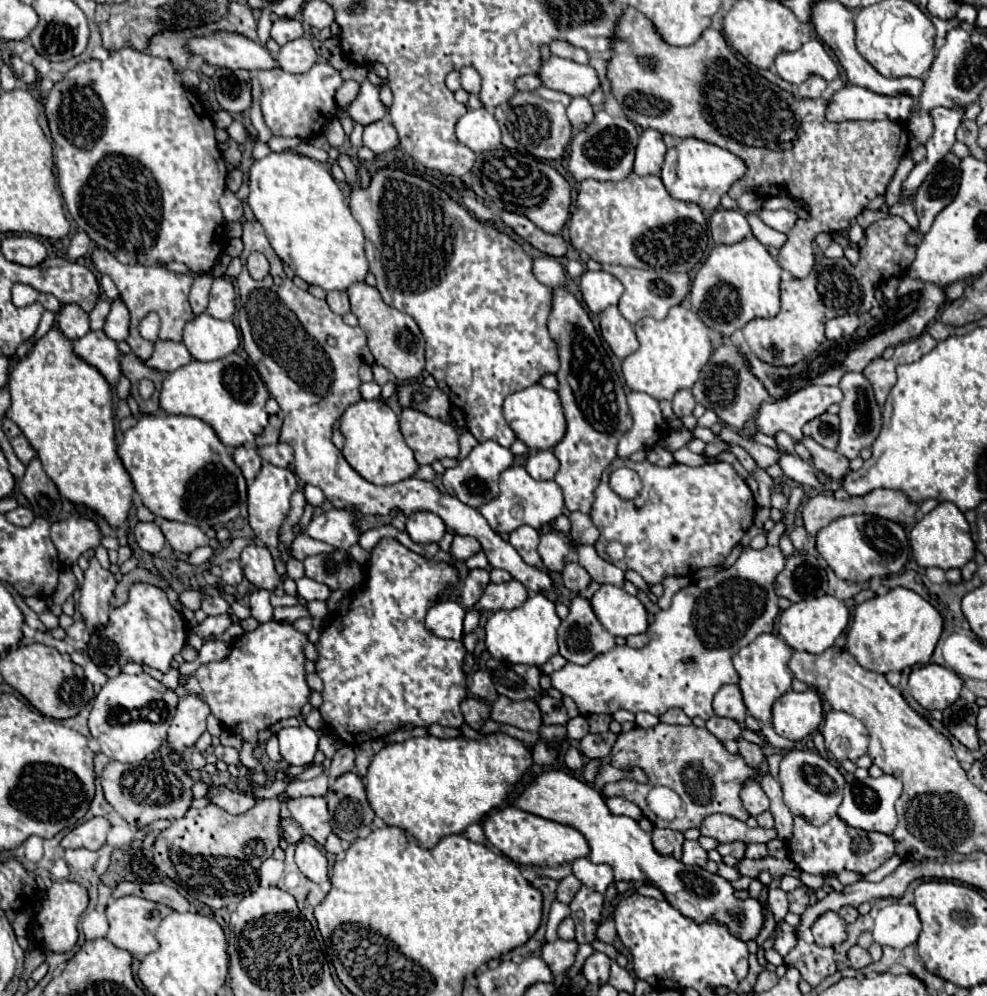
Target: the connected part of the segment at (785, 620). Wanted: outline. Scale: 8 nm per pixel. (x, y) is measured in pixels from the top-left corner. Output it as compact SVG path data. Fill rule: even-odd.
M823 595L817 599L805 599L805 601L793 603L789 609L781 611L779 635L795 651L823 653L825 649L829 649L833 645L833 641L845 631L847 625L849 625L849 609L845 607L845 603L831 595Z

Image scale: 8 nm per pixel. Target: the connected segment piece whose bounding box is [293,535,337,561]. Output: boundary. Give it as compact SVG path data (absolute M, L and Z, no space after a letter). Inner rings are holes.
M297 535L295 541L293 541L293 557L303 561L305 557L309 555L319 555L319 553L333 553L337 551L335 547L331 545L325 545L323 541L317 541L317 539L311 539L309 535Z

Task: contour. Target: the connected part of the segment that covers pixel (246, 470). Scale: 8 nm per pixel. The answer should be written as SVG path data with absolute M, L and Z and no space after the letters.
M245 445L237 447L233 453L233 459L239 465L239 469L243 471L243 477L247 479L247 483L253 481L253 477L261 471L261 457L259 457L257 449L253 449L253 447L245 447Z

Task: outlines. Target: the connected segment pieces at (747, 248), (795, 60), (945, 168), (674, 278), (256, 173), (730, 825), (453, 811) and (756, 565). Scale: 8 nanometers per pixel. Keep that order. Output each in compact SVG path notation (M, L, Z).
M753 235L737 245L717 245L693 279L691 305L707 327L729 337L755 317L775 317L779 313L781 273L783 269Z
M817 39L807 41L801 49L793 53L781 53L775 59L775 69L781 79L799 85L809 75L821 75L827 83L839 77L839 69L835 61L825 51L823 43Z
M949 153L935 171L923 181L915 193L915 213L919 219L919 233L931 229L933 219L943 211L957 195L959 189L959 157Z
M603 265L603 271L615 275L623 287L625 293L619 299L619 313L635 325L643 317L653 319L665 319L667 311L675 305L681 305L685 297L689 295L689 275L687 273L665 273L665 271L641 271L635 267L621 267L621 265Z
M291 149L269 153L249 167L249 207L263 225L275 253L297 277L325 291L347 289L367 275L363 229L353 219L347 199L323 163Z
M709 815L703 825L701 825L701 835L713 837L719 843L733 843L742 841L743 843L769 843L771 839L777 839L775 829L749 829L743 821L737 821L735 817L729 815Z
M503 733L487 735L479 741L467 737L411 737L405 743L391 743L383 747L373 757L367 773L367 797L379 819L411 833L421 847L431 849L439 843L441 837L463 833L469 825L483 821L487 813L501 807L507 801L511 789L521 781L531 765L531 747L527 747L521 739Z
M767 545L761 551L751 547L743 549L735 565L731 565L729 569L717 571L709 579L695 581L673 595L671 607L667 611L659 611L649 623L647 647L633 649L623 645L623 647L615 647L605 655L597 655L589 665L567 663L561 671L551 673L551 685L563 695L571 697L583 717L589 717L593 713L613 715L619 709L627 709L631 713L645 711L655 717L661 717L665 711L679 707L685 711L687 717L691 719L701 717L707 721L713 715L711 701L715 693L723 685L739 681L737 671L733 669L731 657L741 647L749 645L757 635L773 631L775 617L779 613L779 605L777 605L779 597L775 595L773 583L783 567L785 567L785 557L779 547Z

